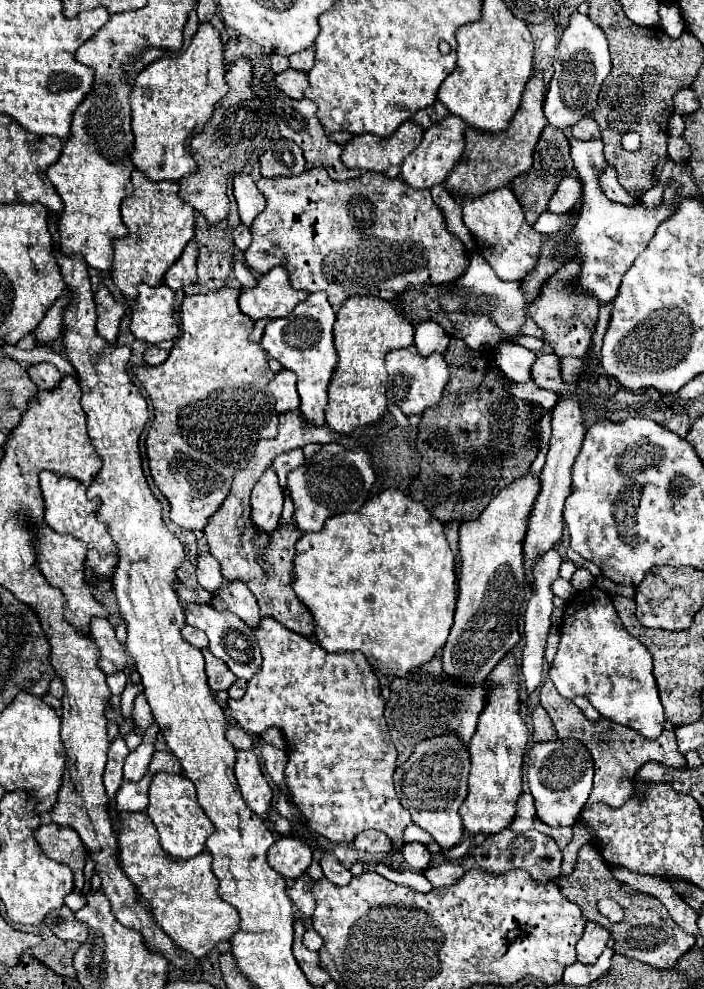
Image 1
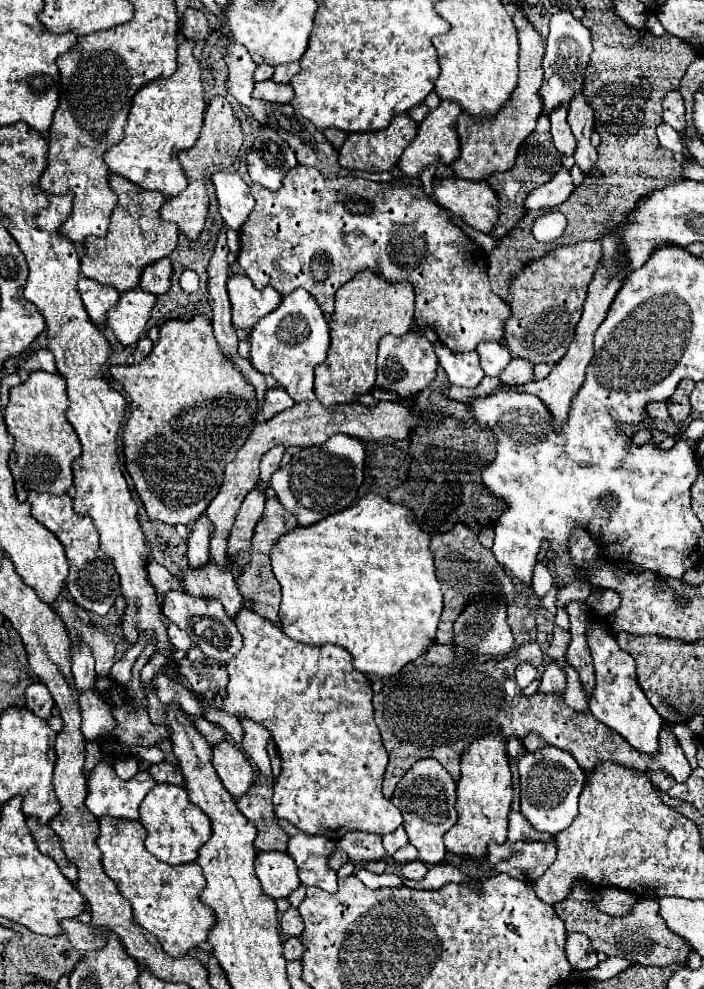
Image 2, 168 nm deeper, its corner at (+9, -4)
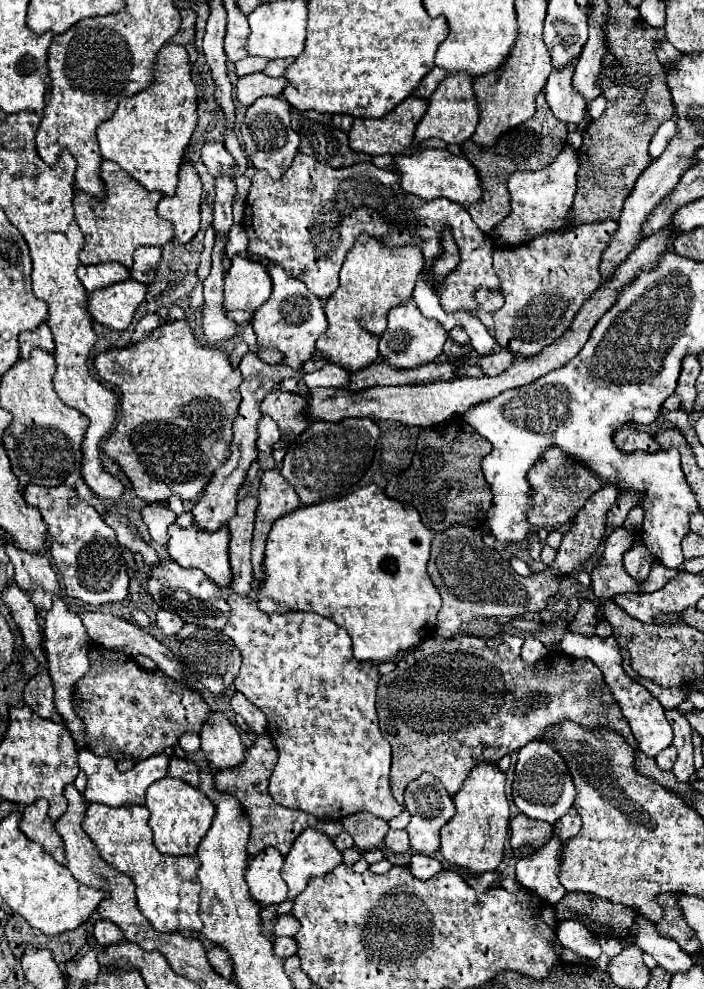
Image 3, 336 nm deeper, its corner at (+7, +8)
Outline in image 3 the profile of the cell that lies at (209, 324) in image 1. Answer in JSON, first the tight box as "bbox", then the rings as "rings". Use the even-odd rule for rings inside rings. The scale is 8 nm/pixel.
{"bbox":[93,320,241,502],"rings":[[[175,320],[175,322],[165,322],[163,326],[159,326],[157,330],[153,330],[149,334],[149,338],[137,342],[137,344],[131,344],[127,348],[113,348],[113,350],[105,350],[101,354],[97,354],[93,358],[93,366],[99,374],[99,378],[115,384],[119,390],[121,390],[121,410],[119,410],[119,424],[115,426],[113,434],[107,438],[107,442],[103,444],[103,452],[115,462],[121,466],[123,474],[131,480],[131,486],[133,486],[133,492],[145,500],[145,502],[161,502],[161,500],[167,500],[173,492],[177,492],[181,496],[181,500],[193,500],[207,484],[209,476],[219,468],[223,466],[223,462],[227,460],[227,452],[229,452],[229,444],[231,444],[231,438],[233,438],[233,432],[231,432],[231,426],[233,426],[233,420],[237,418],[237,410],[239,410],[239,402],[241,402],[241,394],[239,394],[239,384],[241,384],[241,372],[235,370],[227,358],[225,352],[217,350],[217,348],[205,348],[197,342],[197,338],[193,336],[187,320]]]}

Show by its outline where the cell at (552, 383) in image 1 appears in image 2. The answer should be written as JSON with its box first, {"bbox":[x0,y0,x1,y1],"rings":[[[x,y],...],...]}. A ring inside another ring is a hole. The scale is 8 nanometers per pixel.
{"bbox":[501,358,533,384],"rings":[[[513,358],[511,364],[503,370],[501,382],[505,382],[505,384],[527,384],[527,382],[533,382],[533,364],[529,360]]]}

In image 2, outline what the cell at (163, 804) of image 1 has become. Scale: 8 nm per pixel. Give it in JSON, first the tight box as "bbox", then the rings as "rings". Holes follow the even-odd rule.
{"bbox":[139,784,211,864],"rings":[[[155,784],[139,806],[141,824],[147,830],[145,848],[165,864],[187,864],[197,858],[197,850],[211,838],[209,818],[189,802],[187,790],[173,784]]]}

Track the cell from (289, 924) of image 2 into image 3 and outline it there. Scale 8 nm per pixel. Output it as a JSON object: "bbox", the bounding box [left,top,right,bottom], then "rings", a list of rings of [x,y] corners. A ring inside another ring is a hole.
{"bbox":[273,914,299,938],"rings":[[[283,914],[277,918],[277,924],[273,928],[275,936],[287,936],[293,938],[299,932],[299,920],[295,920],[295,916],[291,914]]]}

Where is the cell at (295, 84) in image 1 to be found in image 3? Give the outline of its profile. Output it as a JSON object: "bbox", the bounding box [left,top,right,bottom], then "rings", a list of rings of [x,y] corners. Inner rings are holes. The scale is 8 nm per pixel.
{"bbox":[237,72,287,106],"rings":[[[253,72],[237,80],[237,100],[243,106],[251,106],[261,96],[279,96],[285,86],[287,80],[283,80],[283,76],[269,78],[263,72]]]}

